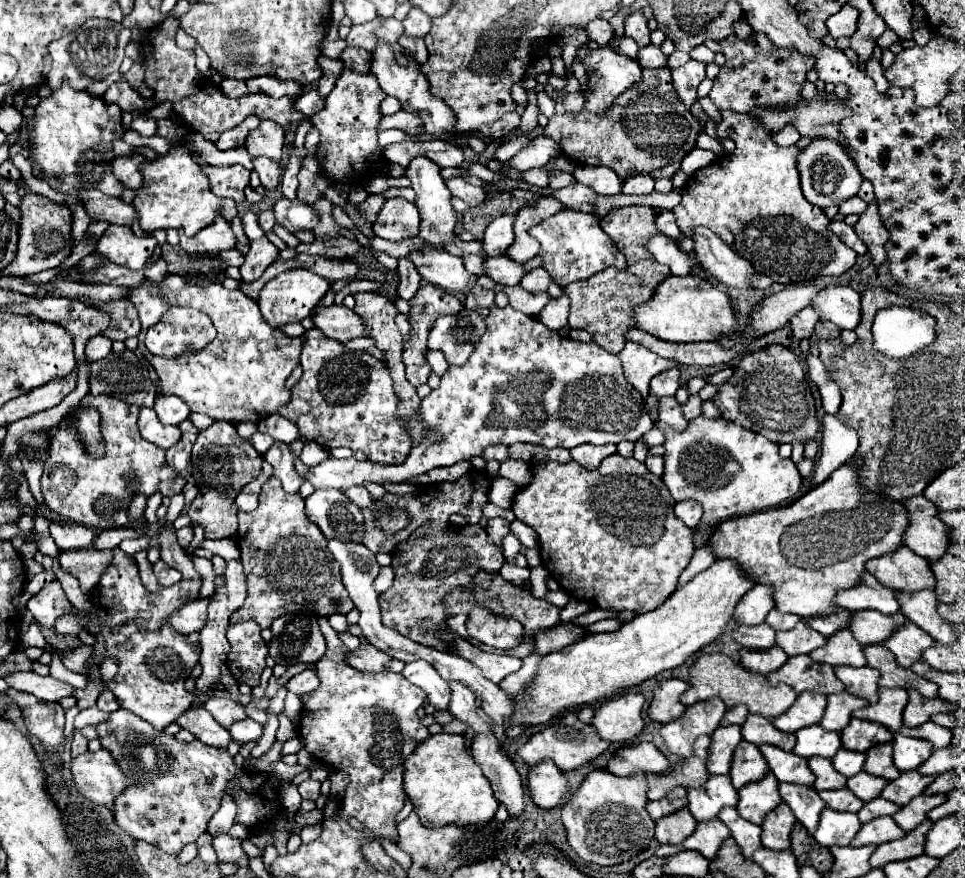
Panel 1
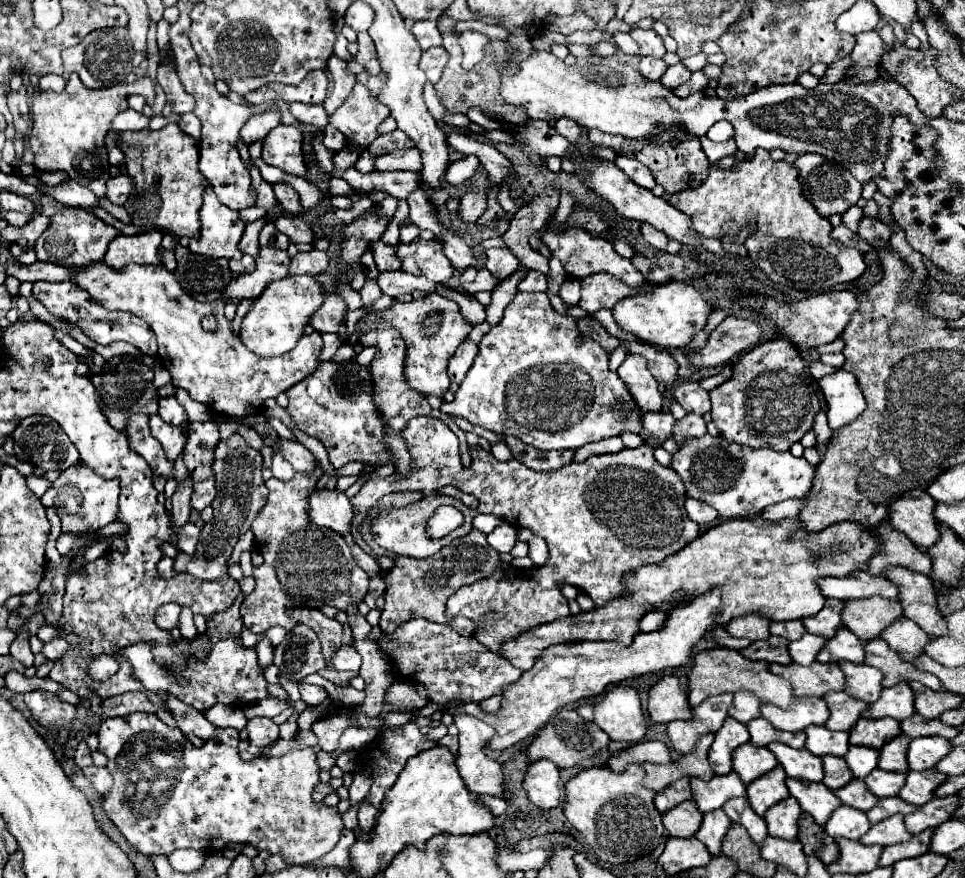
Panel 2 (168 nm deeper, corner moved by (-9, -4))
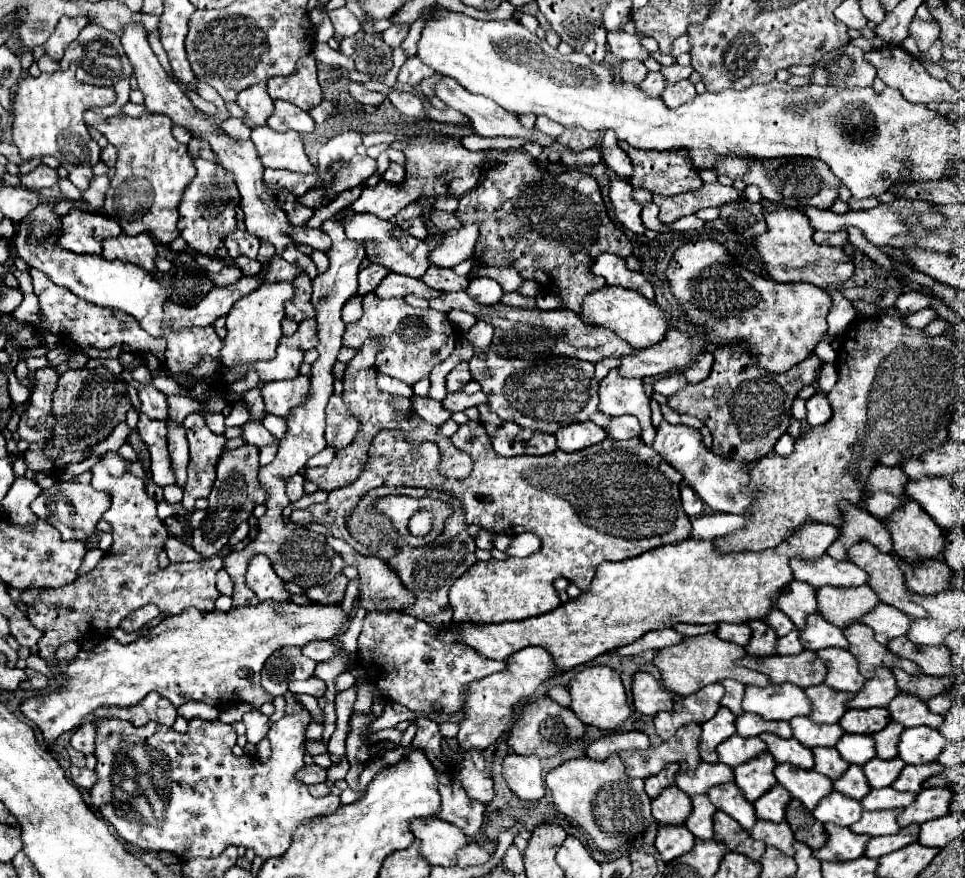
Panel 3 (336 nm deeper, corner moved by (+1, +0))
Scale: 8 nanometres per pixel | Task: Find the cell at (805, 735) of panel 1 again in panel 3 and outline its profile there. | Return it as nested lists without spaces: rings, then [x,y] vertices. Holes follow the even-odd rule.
[[[797,716],[789,724],[793,728],[793,736],[807,748],[815,748],[815,746],[831,748],[843,736],[839,724],[815,724],[807,716]]]

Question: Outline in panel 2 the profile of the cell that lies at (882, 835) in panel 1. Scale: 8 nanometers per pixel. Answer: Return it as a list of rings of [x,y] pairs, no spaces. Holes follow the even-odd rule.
[[[895,814],[891,818],[873,824],[869,832],[859,838],[859,842],[863,844],[879,844],[879,846],[891,846],[905,840],[911,840],[911,834],[903,824],[903,814]]]

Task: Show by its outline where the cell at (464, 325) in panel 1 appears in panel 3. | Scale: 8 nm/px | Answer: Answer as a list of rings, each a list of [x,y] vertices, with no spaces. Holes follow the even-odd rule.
[[[461,362],[459,366],[455,366],[449,374],[447,374],[447,390],[449,392],[457,392],[463,384],[467,384],[471,380],[471,374],[469,374],[469,366],[467,362]]]

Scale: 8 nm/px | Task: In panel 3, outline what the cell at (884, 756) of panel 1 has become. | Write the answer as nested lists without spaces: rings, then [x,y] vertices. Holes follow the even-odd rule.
[[[889,722],[889,726],[885,726],[881,732],[873,734],[877,758],[881,758],[881,760],[897,758],[897,744],[899,744],[901,732],[903,732],[903,726],[897,726],[897,722]]]

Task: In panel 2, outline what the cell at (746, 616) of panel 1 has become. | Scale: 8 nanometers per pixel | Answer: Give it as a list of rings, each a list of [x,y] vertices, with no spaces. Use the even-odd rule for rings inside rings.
[[[749,614],[749,616],[741,616],[741,618],[733,618],[727,624],[727,632],[735,638],[747,638],[751,642],[755,640],[765,640],[769,634],[769,620],[757,616],[757,614]]]

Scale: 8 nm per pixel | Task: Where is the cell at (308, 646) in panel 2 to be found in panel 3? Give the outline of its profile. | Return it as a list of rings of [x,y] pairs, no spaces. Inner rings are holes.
[[[301,646],[281,648],[271,654],[271,658],[265,662],[265,668],[261,672],[261,684],[263,688],[277,696],[277,680],[305,680],[313,676],[315,662],[301,654]]]

